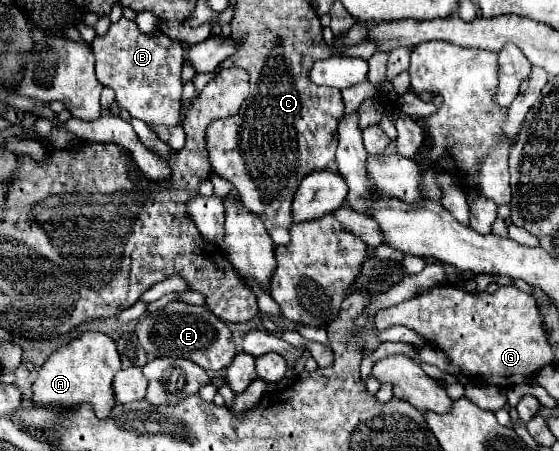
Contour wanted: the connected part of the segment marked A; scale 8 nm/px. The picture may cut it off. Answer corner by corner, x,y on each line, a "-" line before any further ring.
87,331
79,339
73,339
65,347
59,347
49,355
45,365
39,369
39,377
33,383
31,403
37,407
75,409
81,403
89,403
99,419
107,419
111,409
117,405
113,391
113,377
121,369
115,341
103,333

